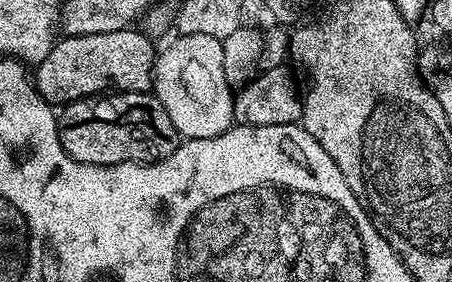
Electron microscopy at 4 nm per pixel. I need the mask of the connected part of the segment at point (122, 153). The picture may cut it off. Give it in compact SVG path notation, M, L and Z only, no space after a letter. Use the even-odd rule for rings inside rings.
M123 92L123 101L135 101L135 105L131 105L131 121L127 121L127 125L91 121L91 117L103 117L103 113L91 113L91 109L87 109L87 125L75 125L75 129L67 129L59 146L82 165L130 165L165 159L174 151L171 141L167 141L168 115L147 93ZM147 125L155 125L155 129L147 129Z

